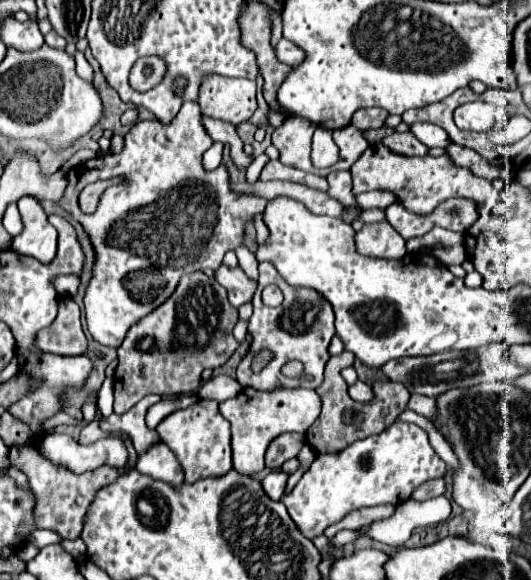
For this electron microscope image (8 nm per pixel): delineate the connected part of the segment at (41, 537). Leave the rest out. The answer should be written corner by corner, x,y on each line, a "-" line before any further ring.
37,529
33,531
33,535
29,537
29,541
37,547
45,547
49,543
61,543
63,537
59,537
55,531
45,531
45,529

